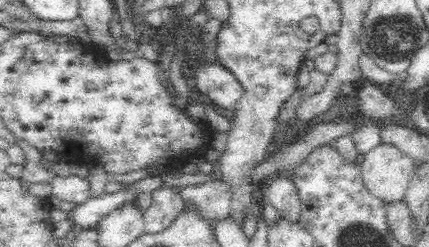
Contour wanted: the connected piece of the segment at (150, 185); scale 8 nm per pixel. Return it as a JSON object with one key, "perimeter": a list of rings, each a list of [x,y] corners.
{"perimeter":[[[159,176],[144,178],[131,186],[124,187],[117,193],[112,193],[112,195],[102,194],[96,198],[90,197],[72,213],[68,213],[68,218],[76,223],[77,230],[94,228],[108,214],[124,209],[126,205],[133,205],[142,193],[150,193],[161,186],[162,182]]]}

